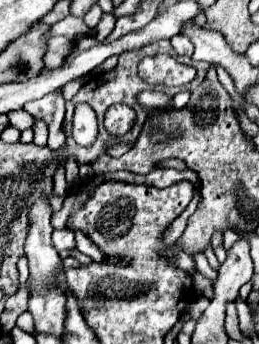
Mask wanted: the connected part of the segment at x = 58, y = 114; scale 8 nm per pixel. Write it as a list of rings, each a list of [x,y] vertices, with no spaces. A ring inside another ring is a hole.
[[[54,90],[38,100],[32,100],[28,104],[24,104],[24,110],[28,114],[32,114],[34,118],[42,118],[48,128],[50,128],[50,138],[48,144],[56,146],[56,150],[60,150],[60,146],[64,144],[64,132],[62,128],[62,120],[64,120],[64,98],[60,90]]]

